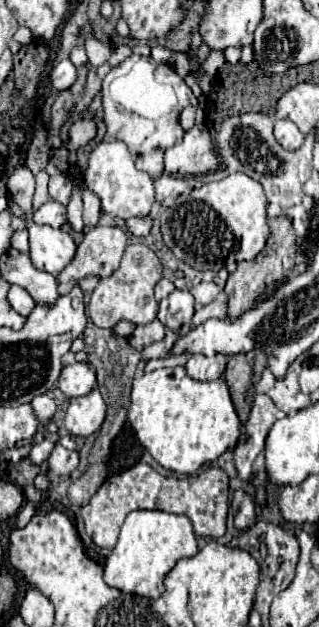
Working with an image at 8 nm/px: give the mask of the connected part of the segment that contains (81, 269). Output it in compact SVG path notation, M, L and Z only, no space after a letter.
M94 226L94 228L88 228L86 234L84 234L84 240L78 244L74 260L56 276L58 292L60 294L68 294L72 290L72 286L76 282L80 282L84 276L92 276L92 274L96 274L100 278L110 276L120 266L120 260L122 260L126 244L128 244L128 236L118 226Z

